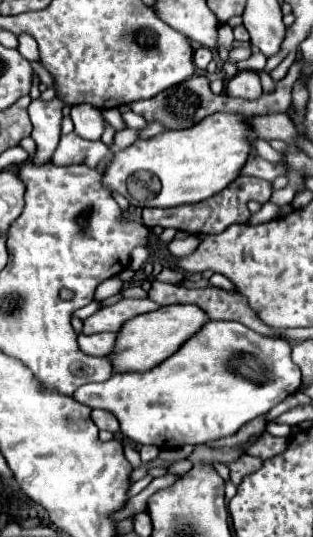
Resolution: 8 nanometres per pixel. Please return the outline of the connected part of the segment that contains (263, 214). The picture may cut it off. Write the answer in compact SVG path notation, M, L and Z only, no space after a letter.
M267 201L259 213L253 213L253 217L251 217L251 223L255 225L255 223L271 221L271 219L275 219L275 217L279 215L279 211L281 211L281 207L279 207L279 205L275 205L273 201Z

